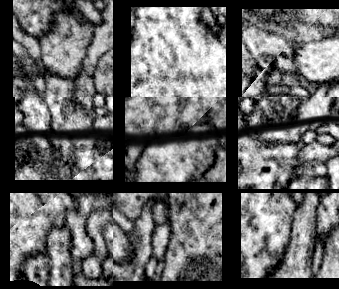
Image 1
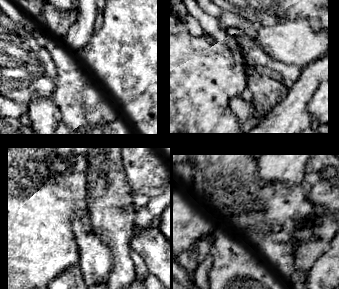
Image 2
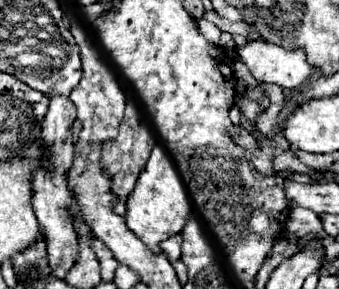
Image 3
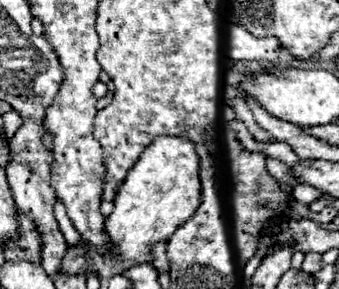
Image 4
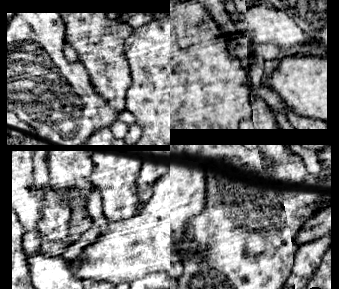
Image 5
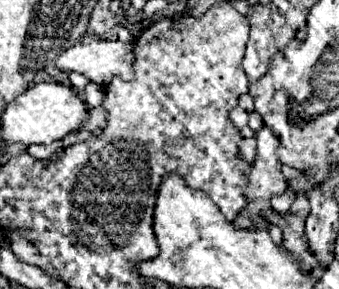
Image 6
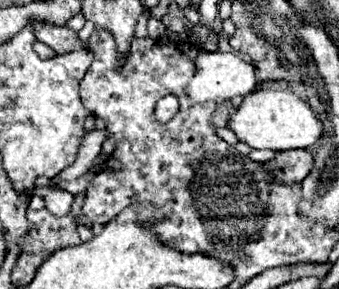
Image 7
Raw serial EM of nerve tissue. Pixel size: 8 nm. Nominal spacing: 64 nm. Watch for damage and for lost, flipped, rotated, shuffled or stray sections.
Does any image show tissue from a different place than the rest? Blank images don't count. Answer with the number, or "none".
none

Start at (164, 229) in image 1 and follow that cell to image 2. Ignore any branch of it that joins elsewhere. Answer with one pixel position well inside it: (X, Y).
(201, 277)

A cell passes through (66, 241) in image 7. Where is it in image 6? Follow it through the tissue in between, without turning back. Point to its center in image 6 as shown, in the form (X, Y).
(293, 241)

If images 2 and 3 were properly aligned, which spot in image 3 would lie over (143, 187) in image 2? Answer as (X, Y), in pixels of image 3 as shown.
(111, 180)

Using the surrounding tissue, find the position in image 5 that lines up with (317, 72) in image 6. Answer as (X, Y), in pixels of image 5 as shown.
(54, 83)

